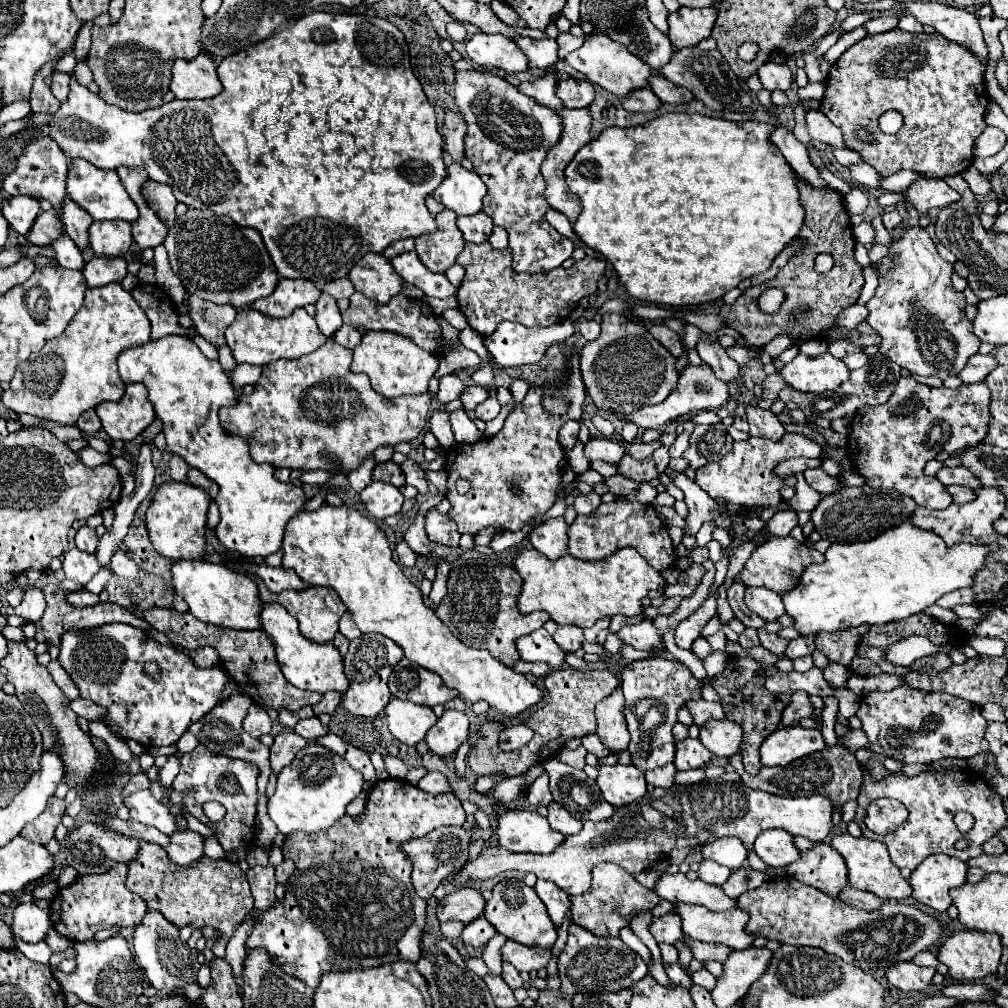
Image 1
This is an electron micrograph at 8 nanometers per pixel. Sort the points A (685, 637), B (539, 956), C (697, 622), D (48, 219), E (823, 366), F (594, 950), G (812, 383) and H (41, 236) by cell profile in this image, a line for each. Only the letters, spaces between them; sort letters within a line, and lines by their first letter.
A C
B
D H
E G
F

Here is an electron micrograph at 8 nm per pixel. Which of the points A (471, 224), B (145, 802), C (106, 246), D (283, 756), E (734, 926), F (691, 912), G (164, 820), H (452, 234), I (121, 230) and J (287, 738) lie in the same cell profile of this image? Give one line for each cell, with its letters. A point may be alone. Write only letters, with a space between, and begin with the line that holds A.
A
B G
C I
D J
E F
H

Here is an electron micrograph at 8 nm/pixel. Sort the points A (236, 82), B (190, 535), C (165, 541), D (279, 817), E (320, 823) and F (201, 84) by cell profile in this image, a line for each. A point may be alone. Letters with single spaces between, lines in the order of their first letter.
A
B C
D E
F

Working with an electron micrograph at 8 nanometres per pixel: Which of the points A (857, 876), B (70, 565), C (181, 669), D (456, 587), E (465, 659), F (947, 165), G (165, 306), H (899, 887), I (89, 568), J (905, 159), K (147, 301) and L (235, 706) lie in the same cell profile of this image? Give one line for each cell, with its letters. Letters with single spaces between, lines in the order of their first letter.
A H
B I
C
D
E
F J
G K
L

